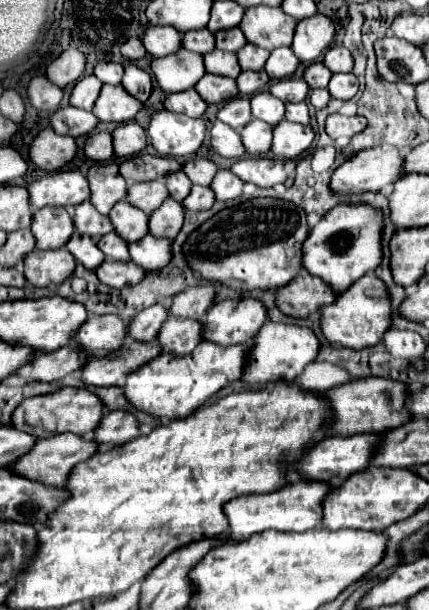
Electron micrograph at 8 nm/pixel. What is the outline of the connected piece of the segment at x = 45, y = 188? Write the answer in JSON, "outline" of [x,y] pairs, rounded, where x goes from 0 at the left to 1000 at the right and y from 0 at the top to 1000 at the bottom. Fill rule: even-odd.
{"outline":[[[189,279],[128,282],[63,305],[77,344],[100,338],[179,338],[207,325],[207,298]],[[170,328],[170,331],[156,331]]]}

